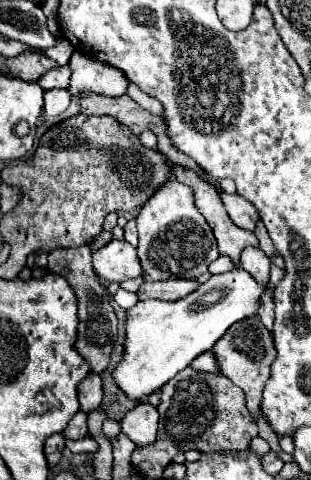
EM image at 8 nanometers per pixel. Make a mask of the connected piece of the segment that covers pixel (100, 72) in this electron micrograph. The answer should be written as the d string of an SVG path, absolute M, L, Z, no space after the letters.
M75 50L71 60L71 78L69 78L69 94L85 94L85 92L95 92L95 94L105 94L105 96L121 96L125 94L125 74L121 70L97 62L95 58L89 58L87 54L81 54L81 50Z

